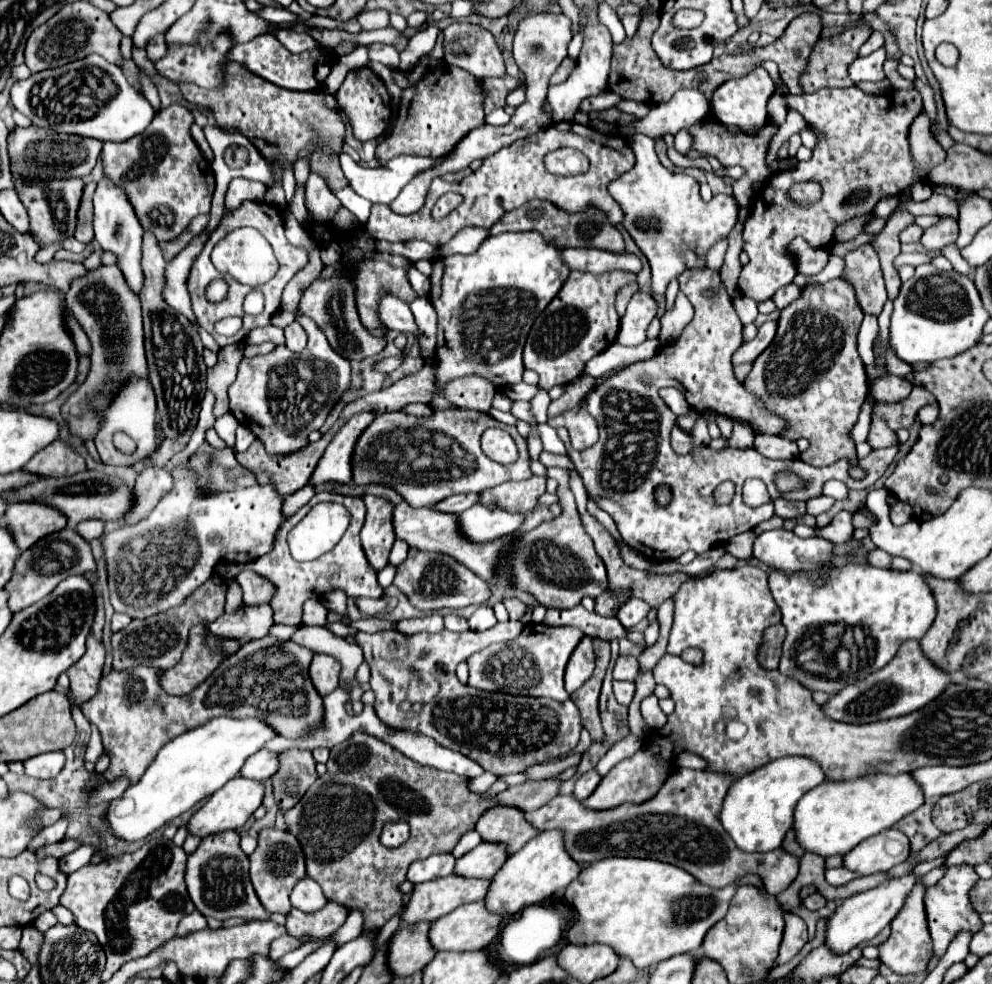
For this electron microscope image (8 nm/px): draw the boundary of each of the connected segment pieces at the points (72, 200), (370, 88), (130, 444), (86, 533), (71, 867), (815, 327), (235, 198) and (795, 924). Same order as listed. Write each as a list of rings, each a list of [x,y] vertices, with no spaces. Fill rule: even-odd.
[[[62,179],[62,181],[30,181],[16,183],[16,191],[28,209],[30,215],[30,231],[40,245],[60,243],[66,237],[74,235],[78,221],[78,201],[82,197],[82,179]]]
[[[360,67],[360,69],[350,71],[342,87],[338,89],[336,99],[344,107],[344,113],[352,123],[356,139],[360,141],[376,139],[378,135],[386,131],[388,121],[390,121],[390,95],[388,95],[386,85],[382,85],[382,79],[370,67]]]
[[[117,433],[114,439],[114,444],[116,448],[121,452],[134,452],[136,449],[135,442],[124,433]]]
[[[98,519],[80,521],[80,525],[76,527],[76,531],[78,531],[86,541],[90,541],[90,539],[96,539],[96,537],[100,537],[100,535],[104,533],[104,523],[98,521]]]
[[[84,845],[84,847],[78,847],[76,851],[60,857],[60,859],[58,859],[58,869],[60,869],[60,873],[62,873],[62,875],[70,875],[70,873],[78,871],[80,867],[88,865],[90,859],[92,859],[92,853],[94,853],[94,851]]]
[[[844,279],[808,285],[802,293],[800,299],[780,311],[776,337],[752,363],[744,385],[770,413],[786,417],[786,429],[780,437],[806,437],[810,441],[810,447],[800,454],[802,461],[814,467],[832,465],[842,457],[856,461],[856,447],[848,431],[868,395],[864,365],[858,355],[862,309],[854,287]]]
[[[244,177],[232,179],[228,185],[228,193],[226,193],[226,211],[236,209],[244,199],[262,201],[264,191],[266,191],[266,187],[260,181],[252,181],[252,179],[244,179]]]
[[[786,913],[784,915],[786,927],[784,927],[784,937],[780,943],[780,951],[776,957],[774,967],[788,963],[792,957],[796,957],[796,953],[808,943],[808,931],[806,931],[806,923],[804,919],[800,919],[794,913]]]

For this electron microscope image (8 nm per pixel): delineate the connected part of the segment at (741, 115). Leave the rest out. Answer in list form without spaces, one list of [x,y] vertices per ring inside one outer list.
[[[756,67],[746,77],[730,79],[716,89],[714,99],[712,99],[714,117],[726,125],[736,125],[744,131],[752,131],[754,127],[762,127],[768,121],[766,105],[768,105],[768,99],[772,97],[772,91],[774,91],[774,83],[770,79],[770,75],[766,73],[764,67]]]

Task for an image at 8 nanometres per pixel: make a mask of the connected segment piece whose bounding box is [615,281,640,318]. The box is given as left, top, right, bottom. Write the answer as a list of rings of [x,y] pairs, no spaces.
[[[634,281],[634,285],[624,285],[620,291],[618,291],[618,295],[616,295],[616,300],[615,300],[615,307],[618,309],[618,314],[620,318],[622,318],[625,314],[626,307],[630,301],[630,297],[636,293],[640,289],[640,285]]]

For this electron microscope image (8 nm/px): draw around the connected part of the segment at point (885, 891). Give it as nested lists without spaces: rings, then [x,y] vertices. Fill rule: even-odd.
[[[904,875],[904,877],[890,879],[888,883],[878,885],[878,887],[874,887],[874,889],[868,889],[868,891],[864,891],[864,893],[856,893],[856,895],[852,895],[852,897],[844,899],[844,901],[836,907],[834,915],[830,915],[830,917],[826,919],[824,945],[826,945],[830,951],[842,955],[842,953],[848,953],[850,949],[858,947],[860,943],[874,939],[874,937],[896,917],[896,913],[898,913],[900,907],[904,905],[904,899],[906,899],[906,895],[910,893],[910,889],[912,889],[914,883],[916,883],[916,877]]]

